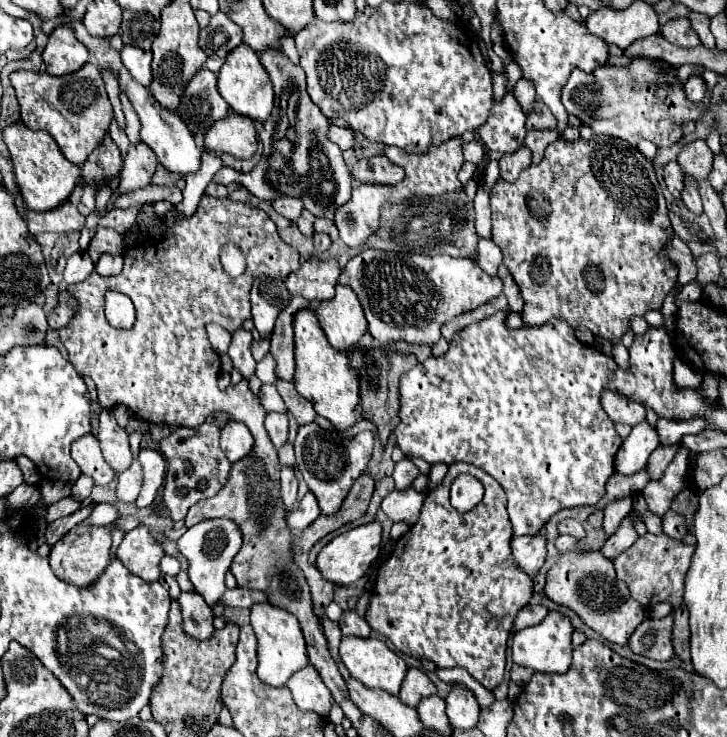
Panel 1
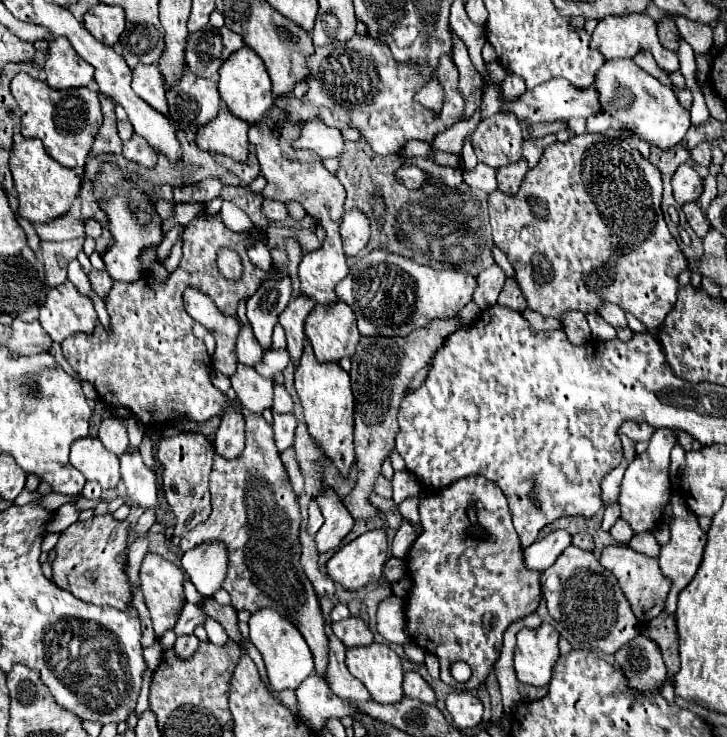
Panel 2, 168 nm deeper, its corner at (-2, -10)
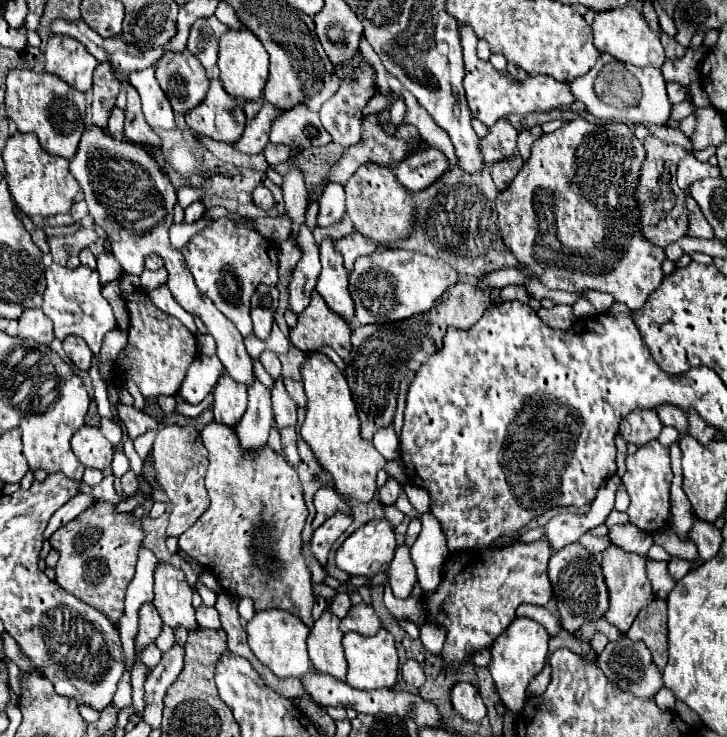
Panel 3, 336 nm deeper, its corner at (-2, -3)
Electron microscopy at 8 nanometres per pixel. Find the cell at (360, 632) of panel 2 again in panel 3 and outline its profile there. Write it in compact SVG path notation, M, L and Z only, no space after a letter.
M367 603L353 605L349 613L341 619L341 631L349 633L355 631L359 635L375 635L381 629L381 621L375 613L375 609Z

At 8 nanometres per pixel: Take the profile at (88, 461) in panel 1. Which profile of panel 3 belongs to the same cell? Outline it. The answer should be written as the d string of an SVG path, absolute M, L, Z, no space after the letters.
M83 425L71 437L71 449L85 467L93 467L101 471L109 467L113 459L113 445L103 437L99 427L91 427L91 425Z

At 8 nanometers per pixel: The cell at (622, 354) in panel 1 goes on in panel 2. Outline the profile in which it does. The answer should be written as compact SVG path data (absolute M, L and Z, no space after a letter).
M587 314L587 320L589 320L589 326L591 326L591 332L593 332L593 338L599 340L599 342L609 342L609 340L615 340L617 338L617 332L611 324L607 324L601 316L597 314Z

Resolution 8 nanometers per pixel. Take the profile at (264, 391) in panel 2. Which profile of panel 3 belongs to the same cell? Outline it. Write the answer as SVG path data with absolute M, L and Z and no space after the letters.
M255 381L249 387L247 411L233 425L241 449L247 453L255 453L263 449L267 445L271 425L273 425L273 409L271 409L269 389L261 381Z

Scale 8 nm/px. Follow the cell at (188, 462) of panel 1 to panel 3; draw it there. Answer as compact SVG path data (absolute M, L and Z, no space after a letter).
M171 425L157 431L151 455L153 455L157 481L173 501L173 511L169 515L169 525L167 525L167 537L179 537L197 521L197 517L201 517L201 513L209 505L205 485L203 485L205 471L207 471L207 449L203 447L199 431L195 427Z

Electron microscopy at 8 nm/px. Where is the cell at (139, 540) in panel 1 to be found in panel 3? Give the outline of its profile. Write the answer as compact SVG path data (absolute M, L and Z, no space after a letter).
M159 563L155 573L155 599L161 619L171 629L185 627L187 631L197 629L195 609L191 605L191 587L185 573L169 563Z

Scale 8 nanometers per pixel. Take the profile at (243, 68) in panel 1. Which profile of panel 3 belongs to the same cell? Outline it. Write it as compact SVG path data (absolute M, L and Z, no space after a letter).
M241 27L237 31L229 29L225 35L219 37L217 67L221 71L223 87L231 97L241 101L255 101L257 97L261 97L261 89L265 87L265 81L267 81L269 55L265 53L263 43L247 27Z

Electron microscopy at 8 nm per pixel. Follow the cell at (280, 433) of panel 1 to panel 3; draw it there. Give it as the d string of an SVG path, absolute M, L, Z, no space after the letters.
M279 377L275 381L275 387L273 387L273 413L275 413L275 423L277 427L289 427L289 425L295 425L297 421L297 405L295 401L289 397L289 393L285 391L285 385L283 385L283 377Z

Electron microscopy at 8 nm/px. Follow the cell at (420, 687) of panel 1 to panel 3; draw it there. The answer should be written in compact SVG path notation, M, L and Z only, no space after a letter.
M409 659L403 667L401 667L401 675L403 675L403 681L407 685L413 685L413 687L421 687L425 683L425 673L421 669L421 665L415 661L415 659Z

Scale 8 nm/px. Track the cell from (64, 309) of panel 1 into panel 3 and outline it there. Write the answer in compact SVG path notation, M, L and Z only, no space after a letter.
M53 263L45 269L45 279L47 279L47 289L43 299L43 311L55 323L55 337L65 339L69 335L77 335L89 345L89 349L95 355L99 355L105 333L117 329L117 321L113 317L111 305L101 295L101 283L97 271L91 271L89 267L83 265L77 269L69 269Z

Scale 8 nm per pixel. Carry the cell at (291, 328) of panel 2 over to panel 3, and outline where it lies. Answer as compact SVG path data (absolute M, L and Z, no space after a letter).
M309 243L303 247L303 257L291 271L291 283L289 283L289 307L299 313L303 311L311 301L311 291L315 289L317 277L321 273L319 263L319 247L315 243Z

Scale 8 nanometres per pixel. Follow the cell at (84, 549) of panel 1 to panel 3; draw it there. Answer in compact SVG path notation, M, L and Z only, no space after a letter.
M95 501L77 519L51 535L51 547L59 551L57 583L83 603L103 613L115 627L123 617L125 589L135 573L137 553L143 543L141 521L133 513L115 513L107 501Z

